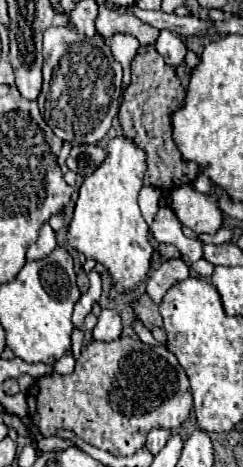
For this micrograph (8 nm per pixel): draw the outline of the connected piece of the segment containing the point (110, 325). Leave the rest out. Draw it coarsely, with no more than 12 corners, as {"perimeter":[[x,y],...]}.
{"perimeter":[[104,308],[94,328],[94,340],[112,342],[122,334],[116,310]]}

